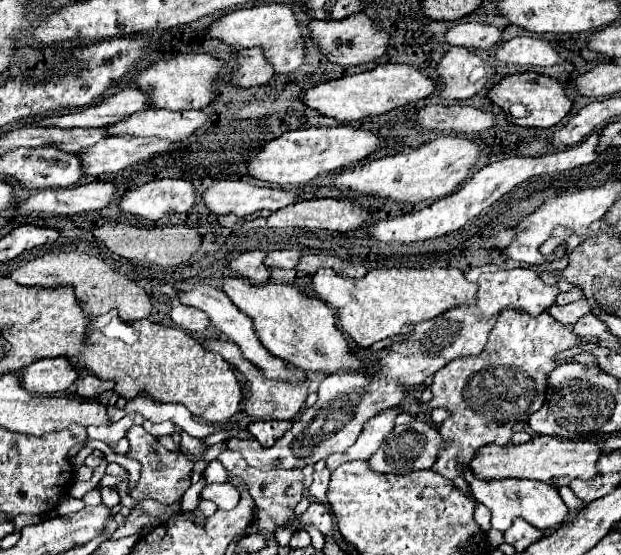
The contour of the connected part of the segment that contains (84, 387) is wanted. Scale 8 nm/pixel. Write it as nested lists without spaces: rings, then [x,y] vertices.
[[[88,374],[88,376],[84,376],[84,378],[78,382],[76,394],[80,394],[80,396],[98,396],[98,394],[102,394],[102,392],[106,392],[106,390],[112,390],[112,388],[114,388],[114,382],[100,380],[98,376]]]

